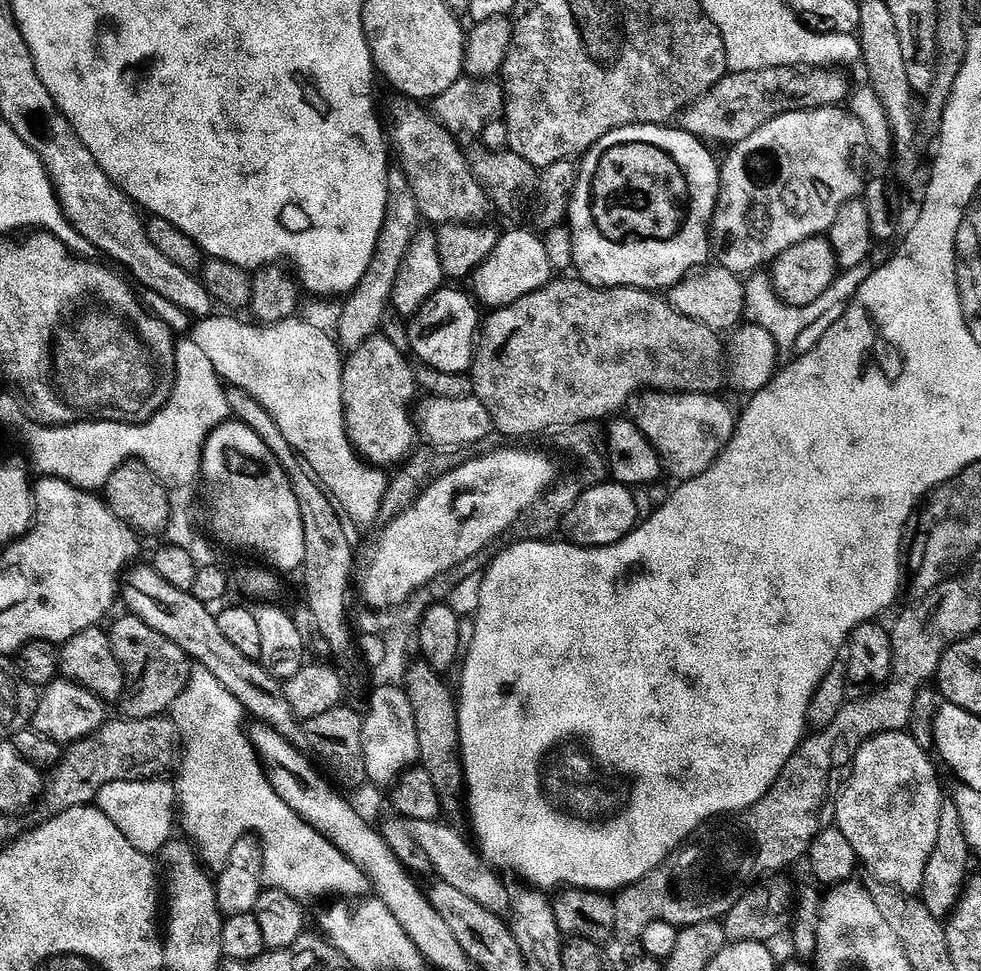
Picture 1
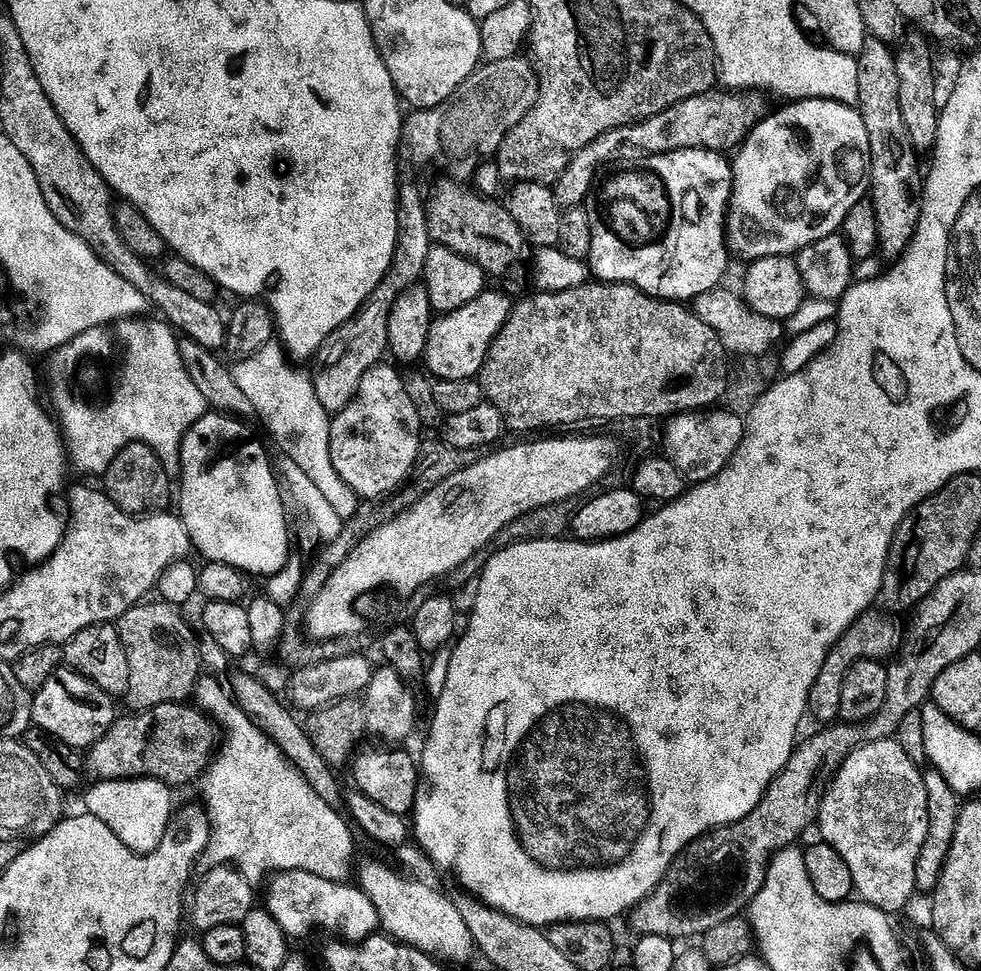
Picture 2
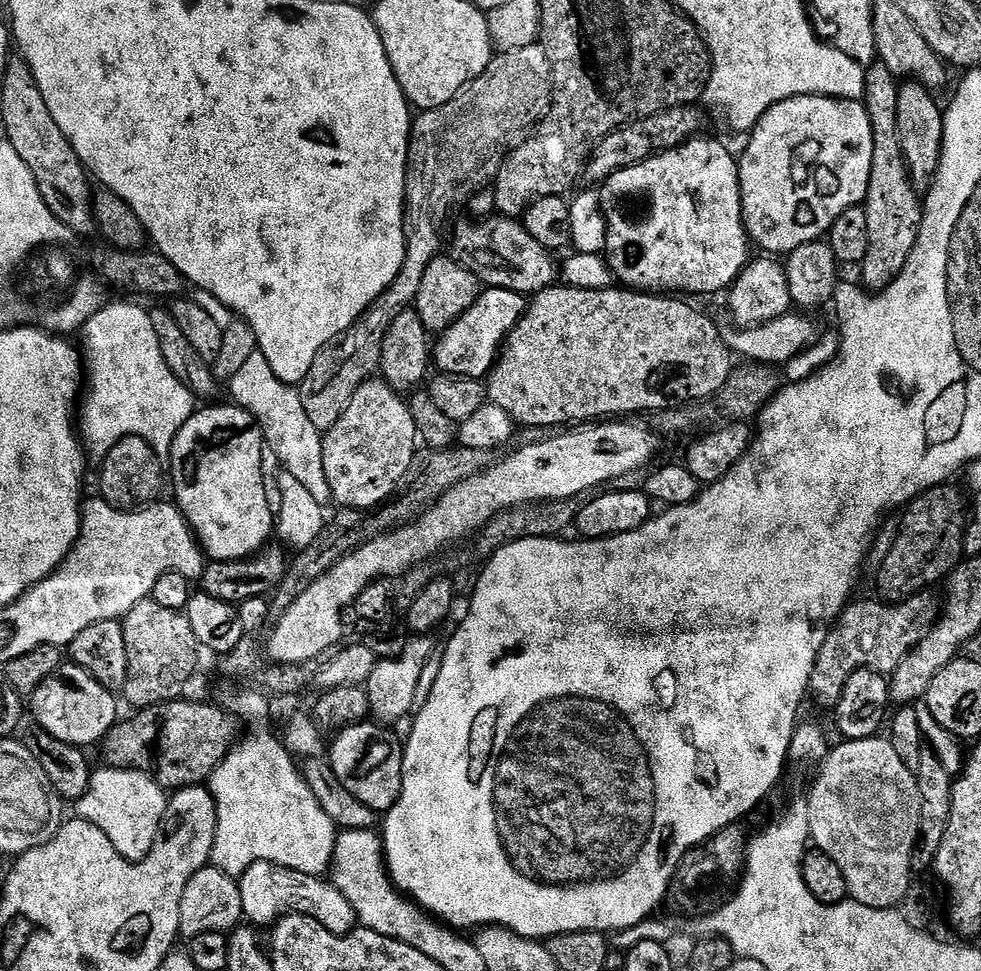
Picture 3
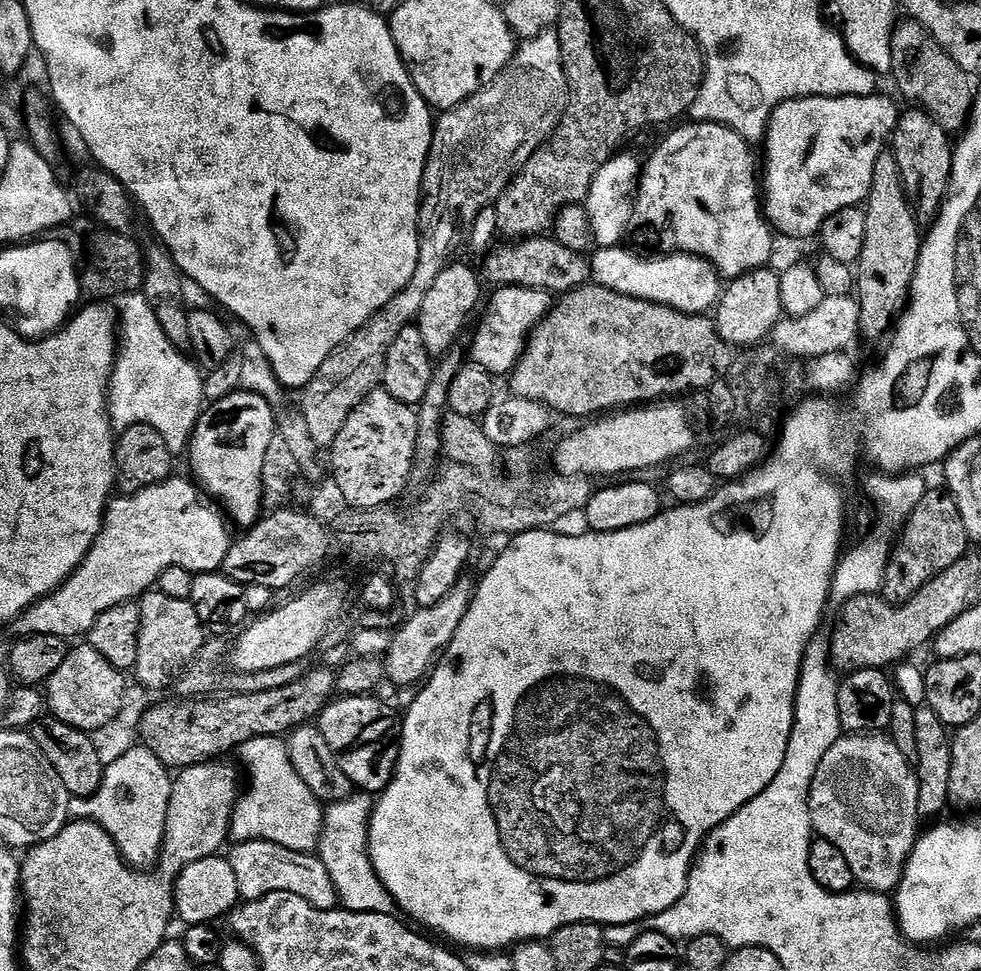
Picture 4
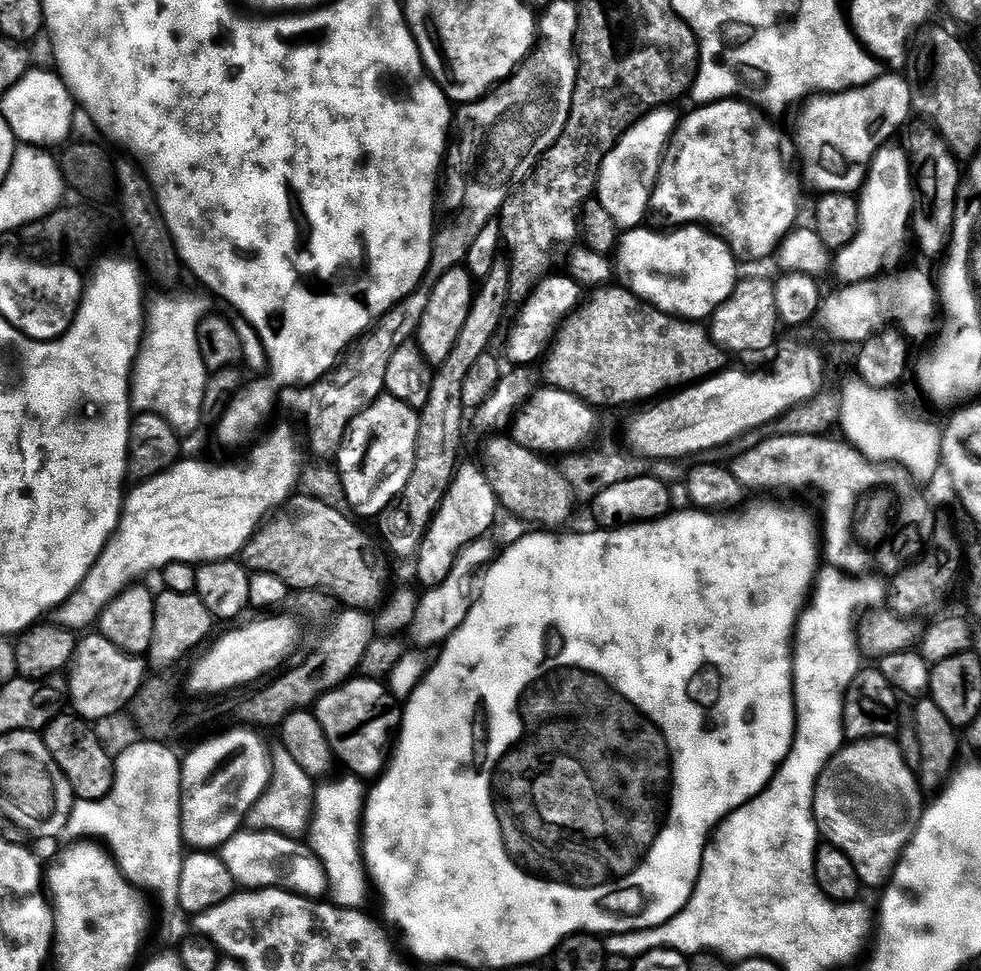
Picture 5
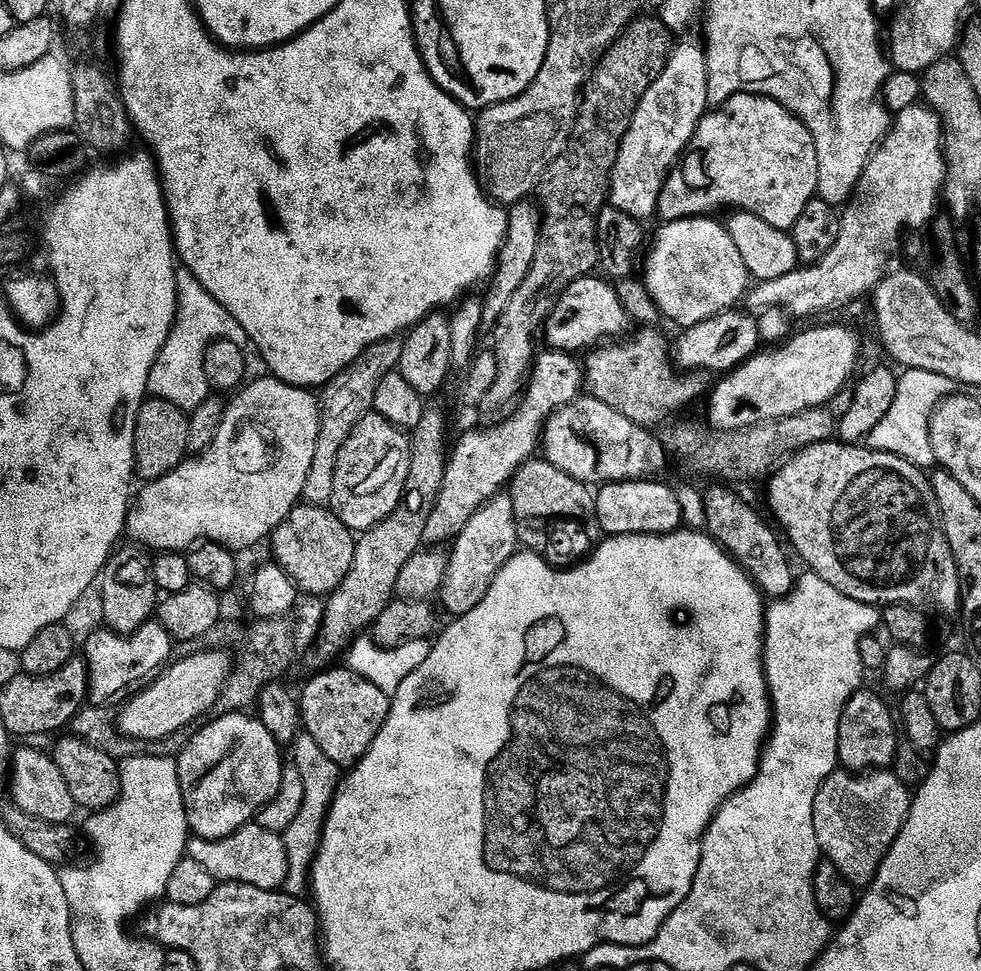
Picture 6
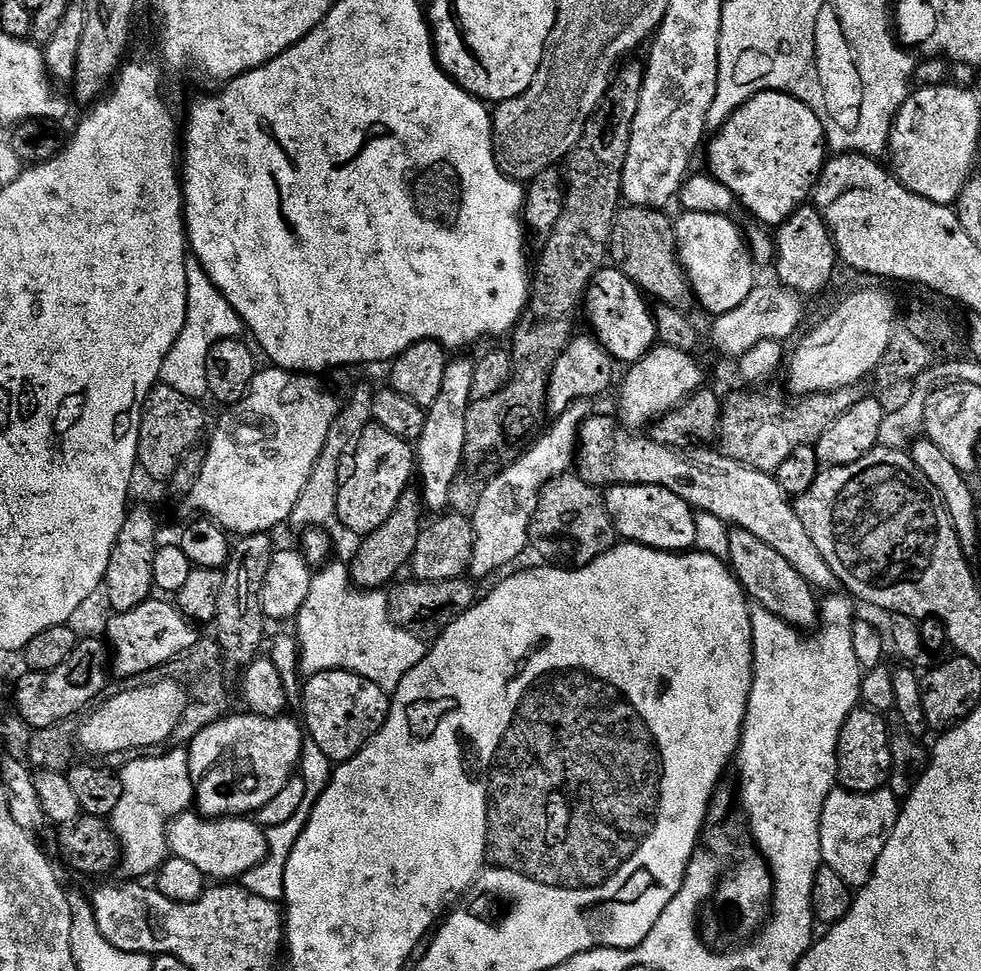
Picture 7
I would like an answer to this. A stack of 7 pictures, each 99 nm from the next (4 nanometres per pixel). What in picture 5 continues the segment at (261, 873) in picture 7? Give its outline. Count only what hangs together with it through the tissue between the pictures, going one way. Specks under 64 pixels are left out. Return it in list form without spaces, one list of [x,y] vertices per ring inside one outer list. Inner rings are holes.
[[[341,775],[337,780],[325,779],[323,781],[325,784],[315,789],[314,811],[310,825],[310,836],[312,834],[310,852],[324,868],[330,896],[336,907],[359,909],[360,903],[364,900],[364,891],[370,888],[366,879],[366,865],[362,859],[361,820],[366,799],[366,784],[357,776]]]

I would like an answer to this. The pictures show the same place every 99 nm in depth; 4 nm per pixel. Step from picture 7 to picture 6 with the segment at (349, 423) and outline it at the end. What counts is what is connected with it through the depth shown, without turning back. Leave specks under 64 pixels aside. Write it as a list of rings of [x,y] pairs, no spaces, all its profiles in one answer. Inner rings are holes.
[[[393,338],[367,348],[346,370],[342,370],[331,382],[323,385],[320,396],[320,433],[318,446],[314,446],[314,462],[310,462],[310,474],[306,474],[303,499],[312,506],[331,505],[334,494],[334,474],[338,466],[338,454],[346,446],[346,438],[362,422],[362,418],[373,411],[374,394],[386,374],[397,371],[404,349],[403,339]]]

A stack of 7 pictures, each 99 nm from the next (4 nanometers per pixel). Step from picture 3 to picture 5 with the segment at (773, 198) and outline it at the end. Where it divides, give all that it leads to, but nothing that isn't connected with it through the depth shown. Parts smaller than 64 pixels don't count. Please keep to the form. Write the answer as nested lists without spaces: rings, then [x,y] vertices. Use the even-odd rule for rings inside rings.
[[[882,74],[865,88],[848,92],[820,94],[803,105],[796,144],[804,159],[802,176],[817,188],[820,194],[859,193],[868,174],[874,154],[893,139],[892,136],[912,111],[912,86],[900,74]]]

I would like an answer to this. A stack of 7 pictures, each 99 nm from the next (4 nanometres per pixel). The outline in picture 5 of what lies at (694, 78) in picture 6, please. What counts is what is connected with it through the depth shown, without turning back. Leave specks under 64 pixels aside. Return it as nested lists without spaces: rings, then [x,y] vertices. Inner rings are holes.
[[[670,106],[649,112],[618,141],[614,150],[603,160],[596,200],[601,204],[601,211],[610,214],[619,229],[628,231],[637,228],[648,216],[650,197],[657,185],[664,153],[669,149],[679,121],[680,114]]]

